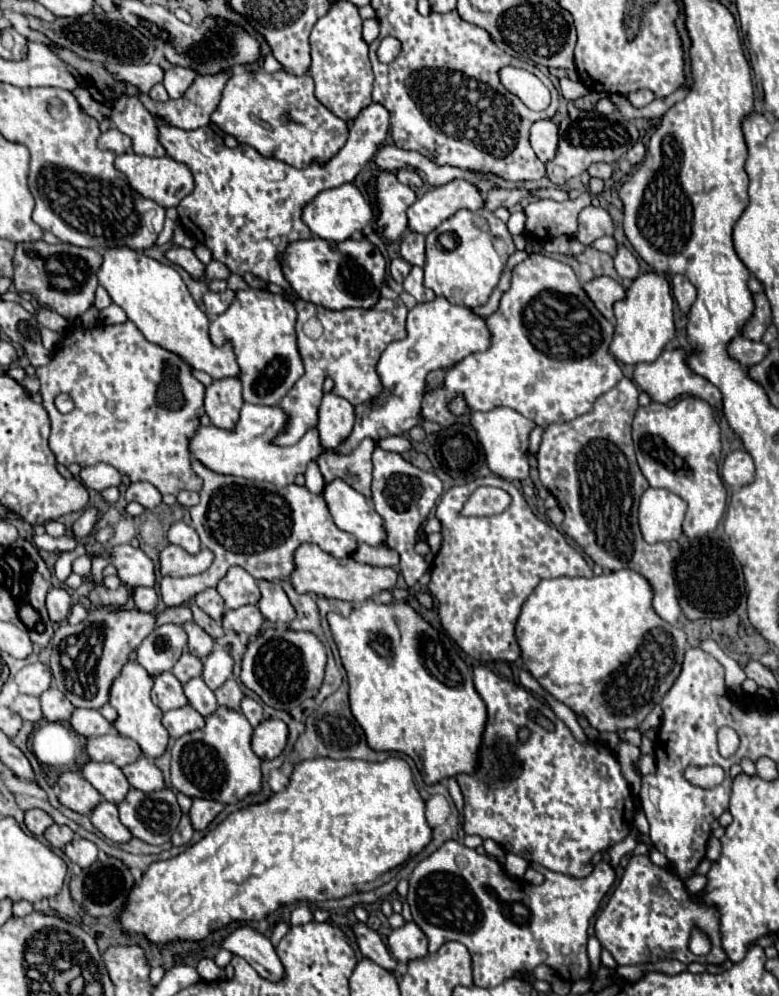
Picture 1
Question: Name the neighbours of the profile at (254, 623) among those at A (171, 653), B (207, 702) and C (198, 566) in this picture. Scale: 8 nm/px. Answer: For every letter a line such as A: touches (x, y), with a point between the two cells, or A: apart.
A: apart
B: apart
C: apart

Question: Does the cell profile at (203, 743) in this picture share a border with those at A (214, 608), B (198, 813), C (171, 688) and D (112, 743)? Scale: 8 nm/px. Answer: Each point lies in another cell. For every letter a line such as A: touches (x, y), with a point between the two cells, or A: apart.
A: apart
B: touches (209, 798)
C: apart
D: apart

